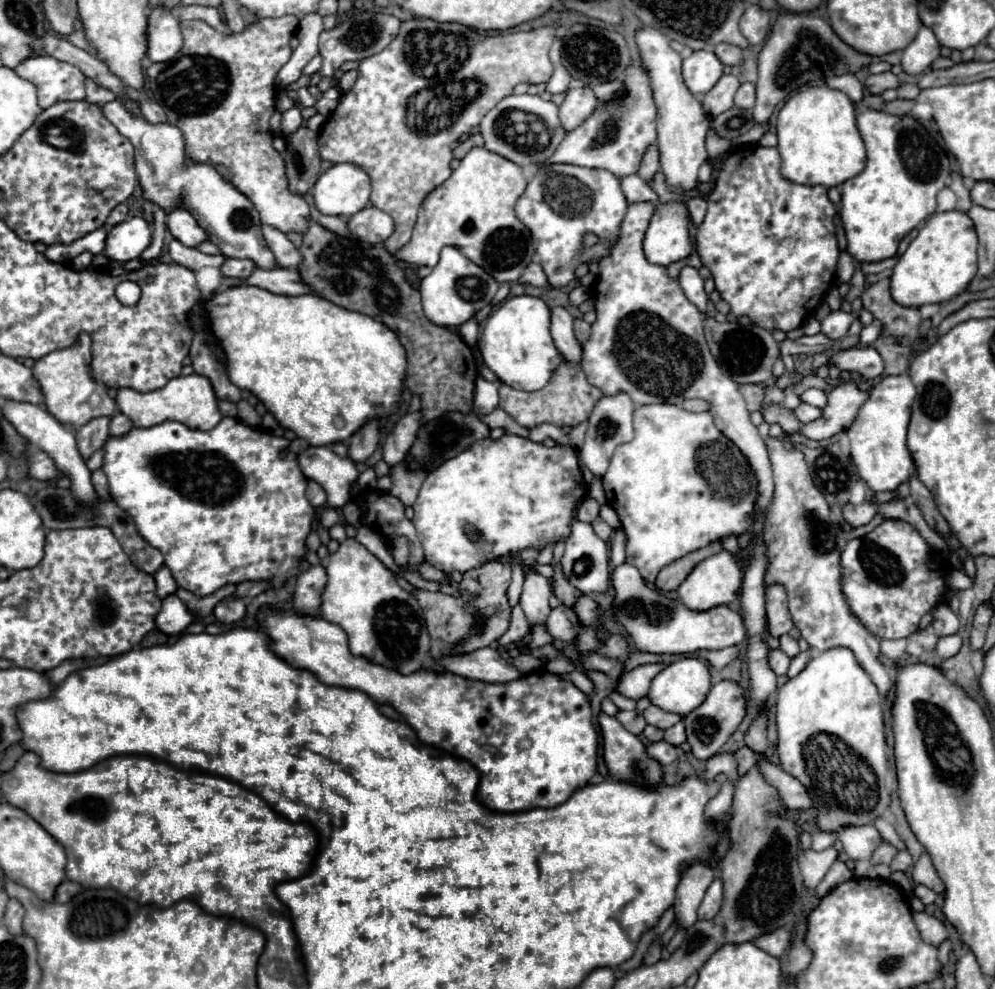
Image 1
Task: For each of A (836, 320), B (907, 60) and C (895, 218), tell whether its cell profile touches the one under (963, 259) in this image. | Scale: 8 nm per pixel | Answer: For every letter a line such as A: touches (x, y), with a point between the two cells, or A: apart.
A: apart
B: apart
C: touches (926, 219)

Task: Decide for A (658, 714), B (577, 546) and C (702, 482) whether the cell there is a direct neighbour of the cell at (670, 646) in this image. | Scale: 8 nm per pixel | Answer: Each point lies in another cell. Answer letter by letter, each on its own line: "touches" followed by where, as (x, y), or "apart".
A: apart
B: touches (609, 576)
C: touches (639, 573)

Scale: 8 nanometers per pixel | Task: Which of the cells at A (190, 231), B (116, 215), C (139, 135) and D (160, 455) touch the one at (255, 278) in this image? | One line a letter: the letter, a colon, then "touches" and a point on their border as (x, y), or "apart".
A: apart
B: apart
C: touches (265, 268)
D: apart

